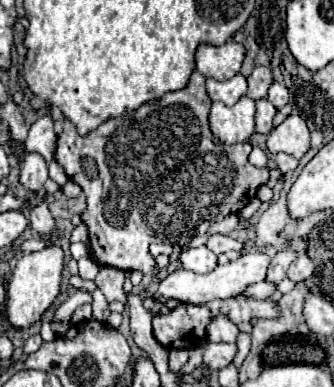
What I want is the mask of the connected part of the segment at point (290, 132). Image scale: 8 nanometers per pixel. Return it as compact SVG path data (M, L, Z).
M288 116L280 126L268 134L268 152L278 152L302 158L310 150L310 130L300 116Z

